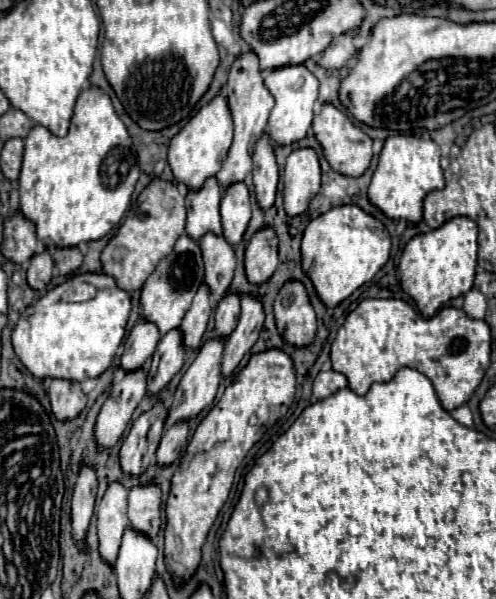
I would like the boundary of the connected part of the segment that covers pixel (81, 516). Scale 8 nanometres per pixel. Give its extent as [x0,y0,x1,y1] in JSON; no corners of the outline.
[73,465,97,545]

